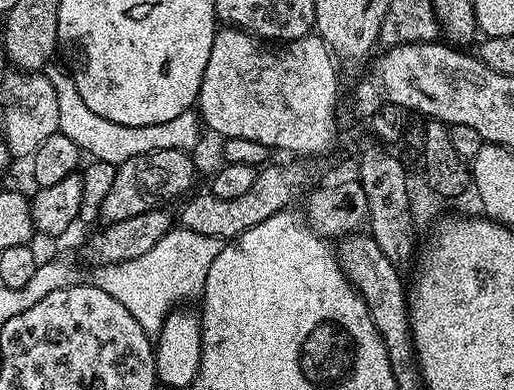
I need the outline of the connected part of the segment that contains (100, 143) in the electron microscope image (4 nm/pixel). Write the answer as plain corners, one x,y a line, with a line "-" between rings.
50,63
45,66
43,72
51,87
55,87
55,100
59,102
57,132
67,135
67,139
73,140
75,147
79,147
82,154
88,155
94,161
118,166
127,163
127,159
135,159
135,155
147,155
151,151
178,149
189,153
201,141
203,125
196,112
184,113
167,123
151,123
143,127
111,123
111,119
103,119
103,115
95,115
95,111
91,111
91,107
83,103
83,95
79,95
73,82
73,74
68,68
61,66
60,69
57,63

